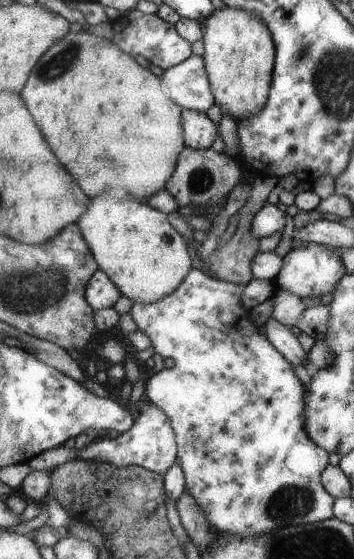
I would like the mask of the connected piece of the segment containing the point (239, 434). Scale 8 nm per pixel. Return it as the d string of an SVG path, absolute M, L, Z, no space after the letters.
M192 268L186 277L182 279L181 285L173 290L165 298L142 304L132 302L128 313L131 314L135 325L142 331L151 342L154 353L163 358L171 357L174 361L173 367L163 368L153 374L144 385L143 397L155 404L168 418L174 431L176 439L176 459L184 475L184 492L193 497L199 509L205 514L208 524L218 536L223 534L228 538L254 538L257 534L265 534L268 531L281 526L299 526L311 522L321 522L332 517L332 505L334 497L331 497L320 482L320 475L327 465L328 453L322 447L316 446L315 442L306 434L303 406L305 403L304 385L299 383L295 377L292 365L289 365L278 348L266 337L263 337L253 323L249 321L247 308L242 304L243 284L232 284L204 274L199 269Z

